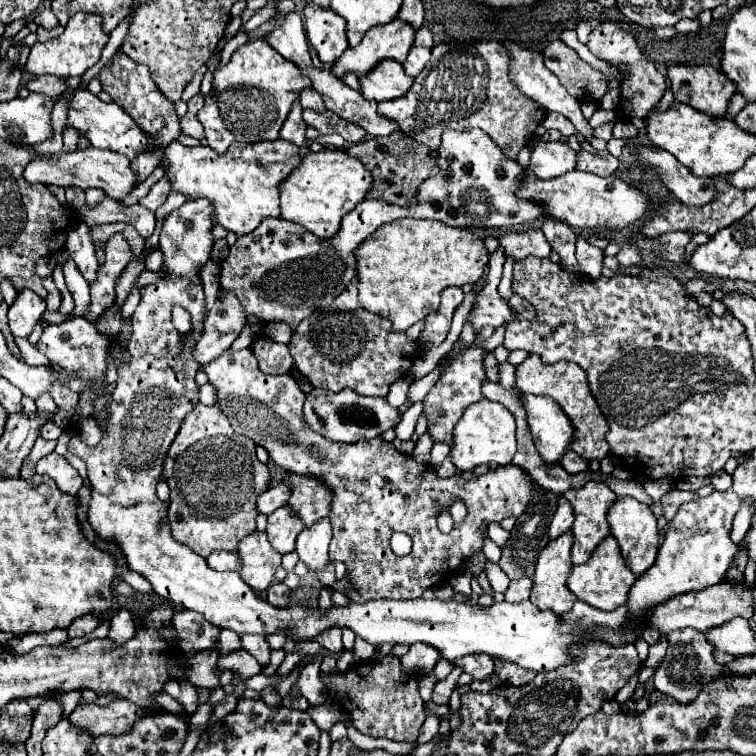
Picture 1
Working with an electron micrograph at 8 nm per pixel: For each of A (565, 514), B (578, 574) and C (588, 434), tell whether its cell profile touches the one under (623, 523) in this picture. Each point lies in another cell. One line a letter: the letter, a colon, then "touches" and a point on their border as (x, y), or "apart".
A: apart
B: touches (623, 556)
C: apart

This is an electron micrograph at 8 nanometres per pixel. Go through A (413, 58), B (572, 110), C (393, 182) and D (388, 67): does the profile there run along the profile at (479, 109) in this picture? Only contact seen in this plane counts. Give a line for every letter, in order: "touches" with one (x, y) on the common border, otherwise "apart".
A: touches (424, 65)
B: touches (515, 82)
C: touches (423, 143)
D: touches (398, 97)

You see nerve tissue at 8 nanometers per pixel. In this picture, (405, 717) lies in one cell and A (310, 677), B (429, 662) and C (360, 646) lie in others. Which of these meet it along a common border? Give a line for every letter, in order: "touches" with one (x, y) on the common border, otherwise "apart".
A: touches (322, 683)
B: touches (407, 668)
C: touches (367, 661)

